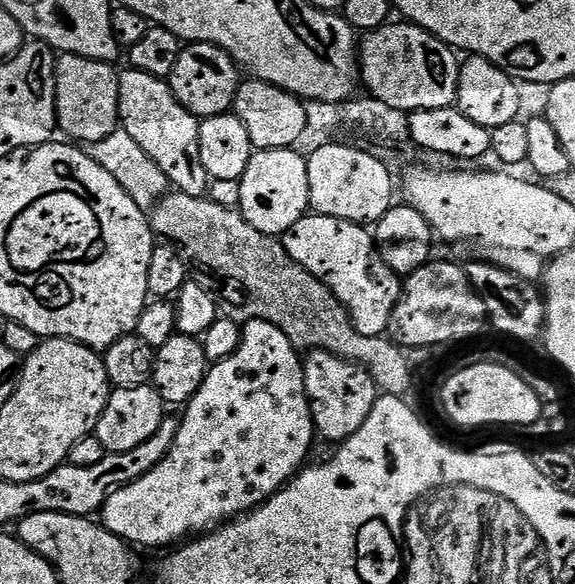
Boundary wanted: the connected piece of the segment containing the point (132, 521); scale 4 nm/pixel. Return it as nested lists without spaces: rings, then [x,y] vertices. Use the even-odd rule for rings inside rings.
[[[253,319],[241,324],[241,328],[242,340],[236,353],[213,364],[198,392],[185,404],[183,411],[186,412],[180,415],[176,441],[172,441],[172,449],[160,465],[106,498],[100,522],[112,534],[125,539],[127,544],[135,548],[169,548],[191,537],[207,534],[254,510],[265,499],[271,499],[307,462],[306,454],[316,440],[316,432],[304,389],[303,360],[276,325]]]

